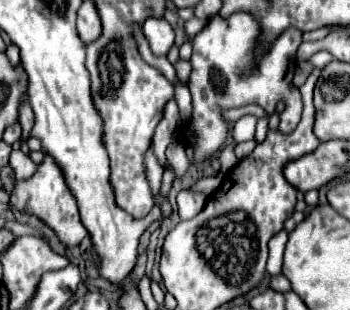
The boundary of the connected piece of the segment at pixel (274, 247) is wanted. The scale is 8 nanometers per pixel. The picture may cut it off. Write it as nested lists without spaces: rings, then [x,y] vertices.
[[[282,230],[280,234],[276,234],[272,240],[270,240],[270,274],[276,276],[280,274],[282,270],[282,256],[284,256],[284,246],[286,246],[286,240],[288,240],[288,234]]]

